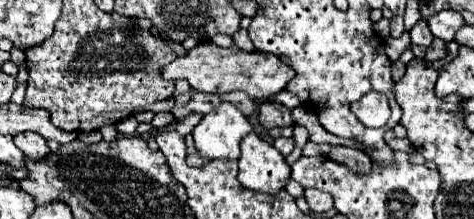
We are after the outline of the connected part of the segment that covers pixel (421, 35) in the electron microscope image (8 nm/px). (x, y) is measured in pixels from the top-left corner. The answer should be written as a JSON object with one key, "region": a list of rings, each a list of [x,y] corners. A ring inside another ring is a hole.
{"region":[[[421,19],[409,33],[411,33],[411,41],[417,43],[417,45],[425,45],[425,47],[429,47],[431,41],[433,41],[433,35],[431,35],[429,25],[427,25],[425,19]]]}

